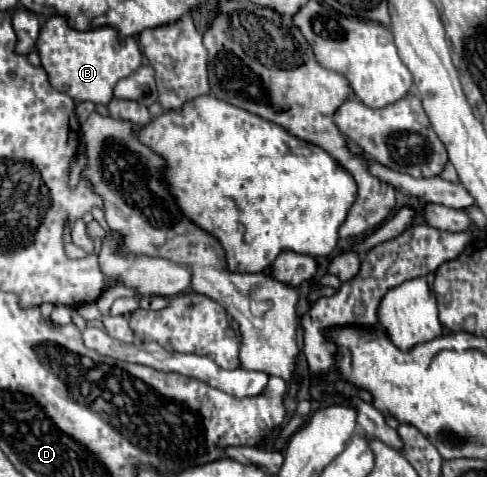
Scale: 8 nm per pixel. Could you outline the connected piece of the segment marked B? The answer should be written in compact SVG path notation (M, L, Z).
M50 17L42 25L36 49L42 61L42 69L48 73L50 85L58 91L68 93L74 101L92 101L106 105L114 97L116 83L132 75L142 65L142 53L132 37L120 45L114 29L102 27L94 31L76 31L64 23L64 17Z

